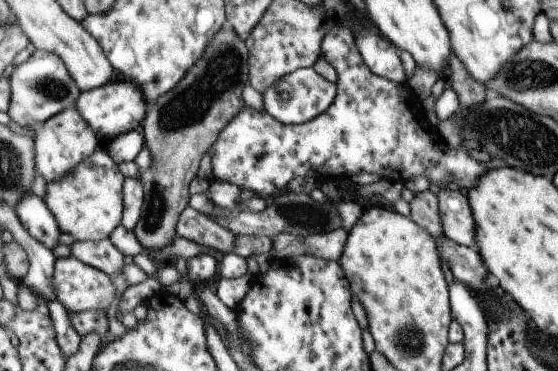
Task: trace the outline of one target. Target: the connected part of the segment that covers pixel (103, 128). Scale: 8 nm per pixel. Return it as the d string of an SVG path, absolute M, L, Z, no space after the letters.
M125 78L111 80L92 90L80 92L73 107L94 133L100 133L102 142L137 129L146 114L146 101L141 90Z

